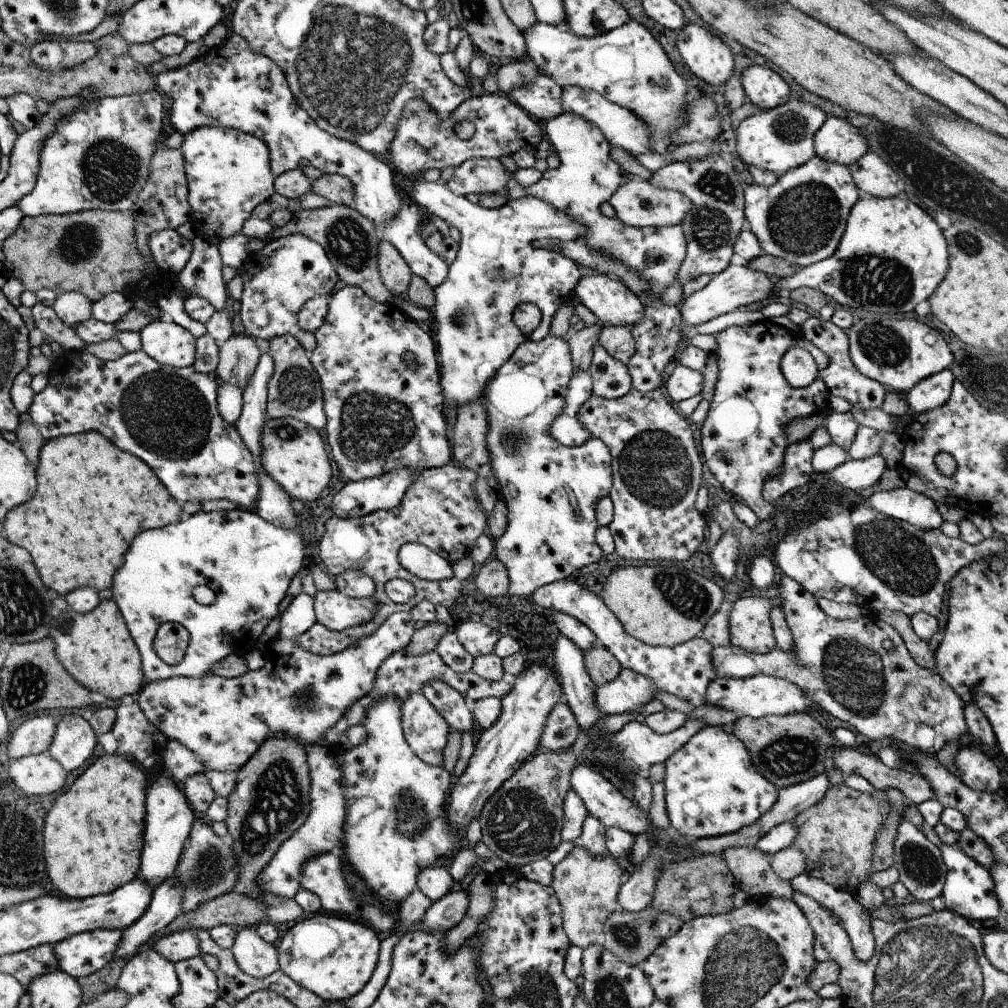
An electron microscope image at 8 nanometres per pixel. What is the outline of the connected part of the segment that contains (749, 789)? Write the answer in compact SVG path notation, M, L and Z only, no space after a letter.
M718 726L702 728L666 760L663 783L672 830L692 839L724 836L752 826L778 800L778 788L752 766L744 742Z

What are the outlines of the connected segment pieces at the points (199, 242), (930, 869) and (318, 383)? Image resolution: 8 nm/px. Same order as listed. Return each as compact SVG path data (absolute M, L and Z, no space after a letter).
M200 232L191 243L191 260L178 274L180 284L188 294L205 298L215 310L223 310L229 295L222 279L224 264L218 247Z
M902 817L894 838L893 866L899 872L899 881L910 892L911 899L927 901L941 896L946 880L947 868L943 861L940 848L935 846L922 831L916 822L907 821Z
M293 333L282 334L268 339L269 353L275 361L275 372L268 382L267 418L277 419L294 417L300 419L316 430L325 429L327 426L327 413L323 404L322 379L311 363L309 353L298 343Z

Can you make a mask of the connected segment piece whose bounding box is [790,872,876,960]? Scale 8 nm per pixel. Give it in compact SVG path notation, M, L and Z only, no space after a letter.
M805 872L794 876L790 880L790 885L793 891L814 898L816 902L820 903L820 906L830 910L840 920L840 924L842 924L842 928L846 930L846 934L850 937L852 948L860 960L870 960L872 956L876 956L875 938L871 930L871 913L854 896L849 892L834 888L834 886L825 883L823 880L807 875Z

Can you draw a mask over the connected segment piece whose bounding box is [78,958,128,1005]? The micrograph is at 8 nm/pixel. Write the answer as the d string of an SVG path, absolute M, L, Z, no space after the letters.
M112 959L106 966L93 972L90 976L79 978L78 981L83 992L82 1004L88 1004L88 1002L96 1000L104 992L117 988L120 974L123 973L127 962L128 959Z

